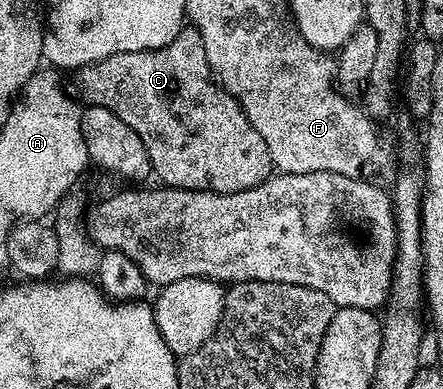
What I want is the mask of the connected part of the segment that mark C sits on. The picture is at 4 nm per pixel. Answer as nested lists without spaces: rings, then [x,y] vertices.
[[[185,26],[178,34],[178,38],[174,38],[174,42],[170,42],[161,48],[146,50],[145,52],[114,54],[110,58],[99,60],[97,64],[87,64],[85,68],[75,69],[73,76],[76,76],[72,80],[73,86],[76,87],[74,96],[81,105],[90,108],[102,106],[106,110],[110,110],[110,114],[118,114],[118,118],[122,118],[122,122],[126,122],[126,126],[130,126],[130,130],[134,130],[134,134],[138,134],[138,138],[142,138],[142,146],[146,148],[146,154],[152,163],[155,179],[160,179],[157,181],[161,185],[169,188],[193,188],[199,192],[241,192],[258,186],[263,180],[267,180],[269,176],[273,175],[274,169],[270,158],[270,150],[266,150],[266,142],[262,142],[262,134],[258,134],[258,130],[254,130],[254,126],[250,126],[246,114],[240,109],[235,98],[213,79],[206,58],[206,50],[202,46],[202,38],[196,28]]]

